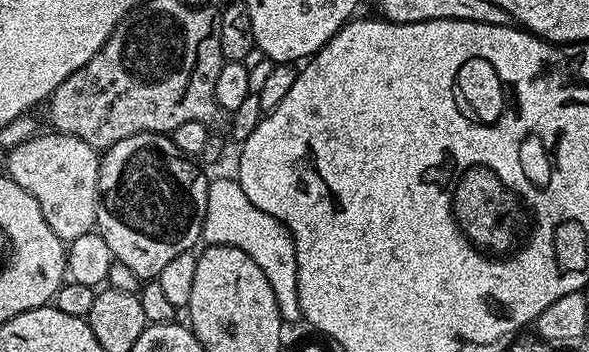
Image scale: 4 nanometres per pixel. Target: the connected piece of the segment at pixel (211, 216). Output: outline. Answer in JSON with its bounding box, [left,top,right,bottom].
[201,179,302,321]

